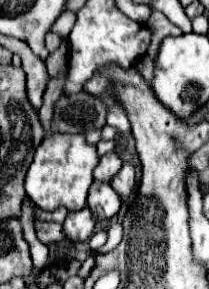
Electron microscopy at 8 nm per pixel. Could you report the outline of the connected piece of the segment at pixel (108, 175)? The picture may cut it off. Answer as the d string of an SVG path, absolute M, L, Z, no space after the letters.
M118 151L106 153L104 157L100 157L98 167L94 169L94 179L98 179L98 181L110 181L120 171L120 165L122 165L122 159L120 159Z

